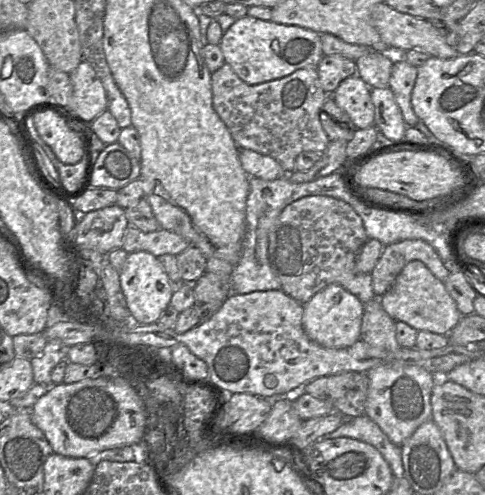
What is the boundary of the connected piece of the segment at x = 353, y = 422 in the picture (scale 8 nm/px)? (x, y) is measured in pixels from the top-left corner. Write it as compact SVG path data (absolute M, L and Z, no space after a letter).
M367 415L344 418L344 422L335 431L319 437L317 441L339 437L356 439L375 447L389 464L394 478L404 477L400 447L392 443L381 428Z

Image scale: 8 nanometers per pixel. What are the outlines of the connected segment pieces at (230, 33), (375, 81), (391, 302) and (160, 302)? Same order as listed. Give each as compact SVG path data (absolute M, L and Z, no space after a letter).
M246 15L222 35L219 47L224 61L248 85L258 85L288 76L303 68L316 68L322 59L320 34L297 26L263 21Z
M370 52L355 61L358 75L371 89L387 88L394 59L391 54Z
M418 260L410 261L403 267L392 286L379 300L393 320L404 322L417 331L448 335L462 317L444 283Z
M145 251L129 253L119 272L119 279L133 321L143 325L156 323L170 305L175 289L158 257Z

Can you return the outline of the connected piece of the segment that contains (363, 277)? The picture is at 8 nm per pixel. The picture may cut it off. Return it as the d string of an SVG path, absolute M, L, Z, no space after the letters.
M307 196L287 205L269 232L268 260L285 294L302 305L330 284L339 284L363 304L375 297L370 274L356 270L356 257L368 240L362 219L342 200Z

